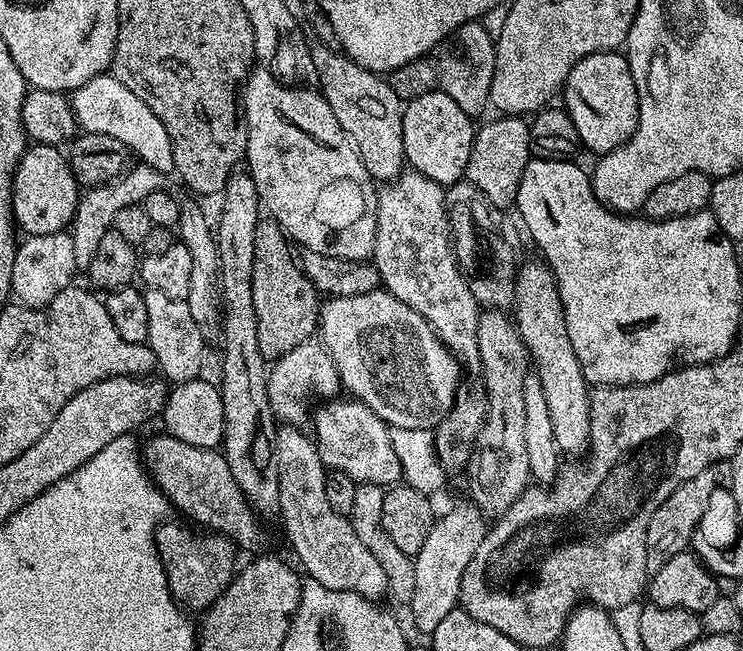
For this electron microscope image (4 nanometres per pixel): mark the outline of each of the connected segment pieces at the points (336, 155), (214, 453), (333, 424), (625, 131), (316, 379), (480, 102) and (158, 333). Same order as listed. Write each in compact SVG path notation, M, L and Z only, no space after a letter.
M253 67L242 85L242 119L248 131L246 171L258 186L263 211L284 230L289 241L319 256L368 260L376 237L378 184L366 170L352 139L338 126L334 110L308 86L286 86L270 69Z
M159 434L160 436L156 436L152 441L147 445L146 443L143 445L142 452L146 457L147 467L150 469L150 475L156 485L157 488L160 489L161 492L164 493L165 496L168 497L171 505L176 509L176 507L181 508L182 511L185 512L186 515L189 516L192 520L197 520L200 524L205 524L205 529L211 530L213 533L227 536L232 542L236 545L237 549L243 550L244 548L248 552L255 553L257 550L255 548L260 548L264 544L264 528L260 523L262 523L261 517L258 515L255 508L252 507L252 504L246 499L244 496L244 491L240 488L238 482L234 480L234 474L230 474L230 466L224 463L224 454L223 451L214 449L214 448L199 448L198 446L186 446L186 442L178 442L178 438L174 438L173 436L169 436L167 434Z
M333 399L329 403L333 404L321 414L320 429L317 430L316 436L314 435L314 443L325 469L350 474L350 478L354 478L357 484L395 486L401 483L404 471L402 462L398 462L398 454L394 454L394 442L390 442L390 425L378 418L378 414L374 414L366 405L351 399L340 399Z
M623 51L595 52L579 60L566 78L563 96L563 107L574 118L581 145L595 154L622 146L638 126L638 90Z
M315 339L307 340L302 346L294 346L290 354L281 356L268 370L268 397L277 421L296 426L308 412L308 396L328 396L332 398L341 391L342 383L336 363L332 361L323 343Z
M481 21L460 24L452 34L439 45L437 51L440 90L449 94L470 117L478 114L491 101L490 88L493 86L494 62L496 61L495 39L484 28Z
M145 291L144 301L146 302L146 314L150 317L147 345L156 355L156 368L164 371L163 379L173 385L197 379L201 375L200 367L204 364L206 336L200 331L198 322L194 322L194 314L190 314L187 299L175 300L161 292Z

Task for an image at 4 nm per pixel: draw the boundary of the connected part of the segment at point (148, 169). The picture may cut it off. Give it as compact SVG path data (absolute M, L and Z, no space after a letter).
M143 162L135 166L137 168L129 167L126 174L120 175L108 184L89 187L81 195L80 204L76 207L76 213L70 225L74 238L74 262L77 269L86 270L94 262L94 256L98 254L98 246L102 246L102 238L112 228L118 210L122 210L125 206L143 204L147 196L165 187L165 173L154 170L149 164Z

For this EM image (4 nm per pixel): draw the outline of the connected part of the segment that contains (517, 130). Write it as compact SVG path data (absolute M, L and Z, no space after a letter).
M504 114L496 119L500 120L492 120L489 124L476 128L466 180L467 183L478 186L478 190L482 190L482 194L486 194L494 206L508 210L515 205L522 174L534 156L532 129L527 119L516 114Z

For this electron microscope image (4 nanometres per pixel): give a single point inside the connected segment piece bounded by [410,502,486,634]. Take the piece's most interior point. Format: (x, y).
(440, 564)

